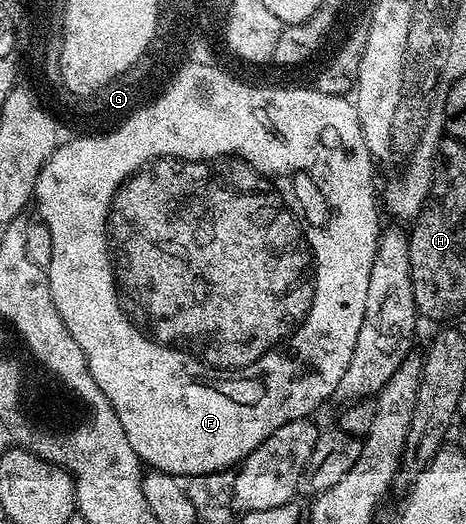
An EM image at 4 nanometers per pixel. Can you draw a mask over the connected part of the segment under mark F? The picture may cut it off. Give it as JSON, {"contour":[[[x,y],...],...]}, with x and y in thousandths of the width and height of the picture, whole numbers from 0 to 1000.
{"contour":[[[401,132],[401,134],[399,134],[399,135],[397,135],[397,137],[395,137],[395,139],[393,139],[393,147],[384,147],[384,149],[380,149],[380,151],[378,151],[378,153],[376,153],[376,162],[367,162],[367,177],[358,177],[358,185],[350,185],[350,193],[341,193],[341,200],[324,200],[324,208],[307,208],[307,216],[298,216],[298,223],[281,223],[281,231],[273,231],[273,239],[264,239],[264,246],[255,246],[255,254],[245,254],[245,256],[242,256],[242,260],[238,260],[238,261],[210,261],[210,265],[208,265],[208,267],[204,267],[204,269],[174,269],[174,267],[172,267],[172,265],[170,265],[170,263],[167,263],[167,260],[165,260],[165,258],[161,258],[161,260],[155,260],[155,261],[152,261],[152,263],[150,263],[150,265],[148,265],[148,269],[144,269],[144,271],[142,271],[142,269],[144,269],[144,267],[137,267],[137,269],[135,269],[135,271],[133,271],[133,275],[129,275],[129,277],[127,277],[127,279],[124,279],[124,281],[120,281],[120,284],[116,284],[116,286],[114,286],[114,290],[112,290],[112,292],[109,292],[109,302],[105,302],[105,305],[103,305],[103,307],[99,307],[99,309],[97,309],[97,313],[92,313],[92,317],[90,317],[90,319],[88,319],[88,326],[86,326],[86,328],[84,328],[84,340],[82,340],[82,342],[79,342],[79,349],[77,349],[77,351],[75,351],[75,372],[73,372],[73,378],[71,378],[71,384],[73,384],[73,389],[75,389],[75,391],[77,391],[77,393],[79,393],[79,391],[82,391],[82,389],[84,389],[84,414],[86,414],[86,418],[88,418],[88,420],[92,420],[92,429],[94,429],[94,433],[97,433],[97,435],[101,435],[101,445],[103,445],[103,448],[105,448],[105,450],[109,450],[109,500],[105,500],[105,502],[103,502],[103,500],[99,500],[99,506],[97,506],[97,511],[99,511],[99,515],[101,515],[101,531],[103,531],[103,532],[105,532],[105,548],[107,548],[107,550],[109,550],[109,561],[112,561],[112,563],[114,563],[114,578],[116,578],[116,580],[118,580],[118,584],[120,584],[120,586],[122,586],[122,594],[124,594],[124,595],[127,595],[127,599],[129,599],[129,601],[131,601],[131,609],[133,609],[133,611],[135,611],[135,615],[137,615],[137,616],[139,616],[139,624],[148,624],[148,632],[150,632],[150,634],[152,634],[152,637],[155,637],[155,639],[157,639],[157,647],[165,647],[165,662],[174,662],[174,670],[176,670],[176,672],[178,672],[178,676],[180,676],[180,677],[182,677],[182,685],[185,685],[185,687],[187,687],[187,698],[189,698],[189,700],[191,700],[191,708],[193,708],[193,710],[195,710],[195,714],[197,714],[197,716],[200,716],[200,723],[202,723],[202,725],[204,725],[204,729],[206,729],[206,731],[208,731],[208,739],[217,739],[217,746],[219,746],[219,748],[221,748],[221,752],[223,752],[223,754],[225,754],[225,761],[234,761],[234,769],[236,769],[236,771],[238,771],[238,775],[240,775],[240,777],[242,777],[242,784],[245,784],[245,786],[247,786],[247,790],[249,790],[249,792],[251,792],[251,800],[260,800],[260,815],[268,815],[268,830],[270,830],[270,834],[275,834],[275,838],[277,838],[277,853],[285,853],[285,861],[288,861],[288,863],[290,863],[290,865],[292,865],[292,866],[294,866],[294,868],[296,868],[296,870],[298,870],[298,876],[300,876],[300,882],[307,882],[307,884],[313,884],[313,885],[315,885],[315,887],[318,887],[318,889],[322,889],[322,893],[324,893],[324,895],[326,895],[326,897],[333,897],[333,899],[339,899],[339,901],[343,901],[343,903],[367,903],[367,905],[369,905],[369,906],[373,906],[373,908],[376,908],[376,910],[382,910],[382,912],[386,912],[386,914],[399,914],[399,912],[406,912],[406,910],[412,910],[412,908],[414,908],[414,906],[440,906],[440,905],[442,905],[442,903],[446,903],[446,901],[448,901],[448,899],[474,899],[474,897],[476,897],[476,895],[496,895],[496,893],[498,893],[498,891],[504,891],[504,889],[511,889],[511,887],[513,887],[513,885],[515,885],[515,884],[519,884],[519,882],[521,882],[521,880],[524,880],[524,878],[526,878],[526,874],[530,874],[530,870],[532,870],[532,868],[536,868],[536,865],[541,865],[541,861],[543,861],[543,859],[547,859],[547,855],[549,855],[549,853],[554,853],[554,849],[558,849],[558,847],[560,847],[560,845],[569,845],[569,838],[577,838],[577,830],[586,830],[586,823],[594,823],[594,815],[612,815],[612,807],[620,807],[620,805],[622,805],[622,803],[627,803],[627,802],[629,802],[629,800],[646,800],[646,798],[648,798],[648,796],[657,796],[657,798],[665,798],[665,796],[667,796],[667,794],[670,794],[670,790],[667,790],[667,786],[672,786],[672,784],[674,784],[674,781],[676,781],[676,779],[680,779],[680,777],[682,777],[682,773],[685,773],[685,771],[689,771],[689,769],[691,769],[691,765],[704,765],[704,767],[708,767],[708,765],[710,765],[710,763],[712,763],[712,758],[715,758],[715,752],[717,752],[717,746],[719,746],[719,740],[721,740],[721,739],[723,739],[723,731],[732,731],[732,716],[740,716],[740,700],[749,700],[749,685],[758,685],[758,662],[760,662],[760,660],[762,660],[762,656],[764,656],[764,655],[766,655],[766,632],[775,632],[775,609],[783,609],[783,563],[792,563],[792,517],[800,517],[800,494],[803,494],[803,492],[805,492],[805,481],[807,481],[807,479],[809,479],[809,471],[811,471],[811,469],[813,469],[813,454],[815,454],[815,450],[818,450],[818,435],[815,435],[815,437],[813,437],[813,406],[815,406],[815,414],[818,414],[818,391],[815,391],[815,385],[813,385],[813,384],[811,384],[811,382],[809,382],[809,323],[807,323],[807,317],[805,317],[805,315],[803,315],[803,313],[800,313],[800,309],[798,309],[798,303],[796,303],[796,290],[794,290],[794,288],[792,288],[792,281],[790,281],[790,279],[788,279],[788,275],[785,275],[785,273],[783,273],[783,258],[781,258],[781,256],[779,256],[779,252],[777,252],[777,250],[775,250],[775,235],[773,235],[773,233],[770,233],[770,221],[768,221],[768,219],[766,219],[766,212],[764,212],[764,210],[762,210],[762,202],[760,202],[760,198],[755,198],[755,195],[753,195],[753,193],[751,193],[751,191],[747,191],[747,187],[745,187],[745,185],[742,185],[742,183],[732,183],[732,185],[717,185],[717,183],[715,183],[715,181],[697,181],[697,179],[695,179],[695,177],[685,177],[685,176],[682,176],[682,174],[678,174],[678,172],[676,172],[676,170],[674,170],[674,166],[659,166],[659,170],[657,170],[657,166],[642,166],[642,170],[639,170],[639,172],[637,172],[637,174],[635,174],[635,176],[633,176],[633,177],[573,177],[573,176],[569,176],[569,174],[554,174],[554,172],[532,172],[532,170],[521,170],[521,166],[519,166],[519,164],[513,164],[513,162],[504,162],[504,155],[487,155],[487,151],[485,151],[485,149],[483,149],[483,147],[470,147],[470,139],[461,139],[461,137],[459,137],[459,135],[457,135],[457,134],[453,134],[453,132]]]}

